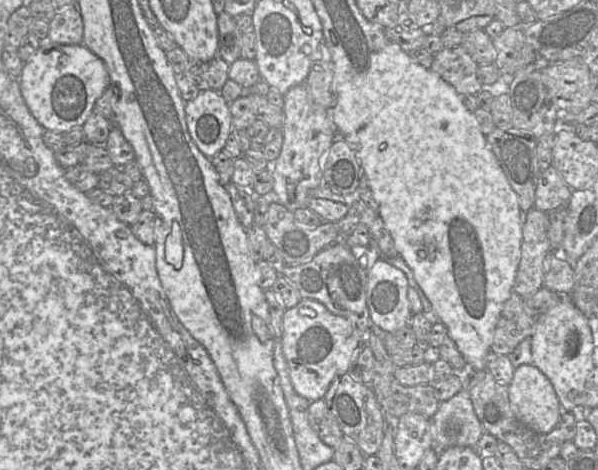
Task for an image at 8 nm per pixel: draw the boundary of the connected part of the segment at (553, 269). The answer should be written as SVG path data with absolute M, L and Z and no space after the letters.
M551 251L544 261L543 286L560 295L570 295L574 287L574 271L569 262Z

